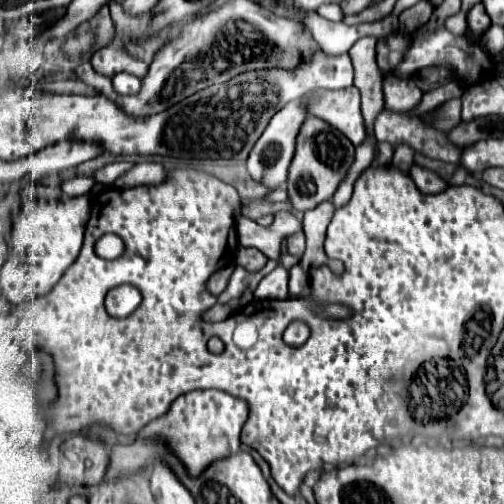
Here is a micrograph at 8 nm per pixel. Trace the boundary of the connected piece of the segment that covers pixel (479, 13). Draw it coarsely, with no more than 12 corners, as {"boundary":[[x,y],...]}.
{"boundary":[[475,4],[467,22],[470,30],[484,33],[491,20],[483,4]]}

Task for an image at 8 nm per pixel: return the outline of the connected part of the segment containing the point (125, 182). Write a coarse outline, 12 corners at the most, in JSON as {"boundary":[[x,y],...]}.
{"boundary":[[157,162],[135,164],[115,186],[157,184],[169,170]]}

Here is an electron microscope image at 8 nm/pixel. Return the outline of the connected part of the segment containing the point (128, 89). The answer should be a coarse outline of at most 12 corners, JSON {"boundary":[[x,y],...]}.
{"boundary":[[117,74],[113,86],[119,94],[137,94],[141,80]]}

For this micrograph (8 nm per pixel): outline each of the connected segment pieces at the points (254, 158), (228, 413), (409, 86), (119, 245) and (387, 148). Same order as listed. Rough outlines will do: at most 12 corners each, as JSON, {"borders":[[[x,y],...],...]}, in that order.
{"borders":[[[289,102],[247,158],[247,172],[271,190],[285,184],[307,110]],[[179,396],[139,438],[163,434],[189,474],[237,454],[247,402]],[[385,76],[385,108],[410,111],[423,88],[417,78]],[[105,234],[95,244],[96,254],[106,260],[119,258],[123,241]],[[379,144],[379,158],[371,162],[373,168],[387,166],[393,158],[391,144]]]}

